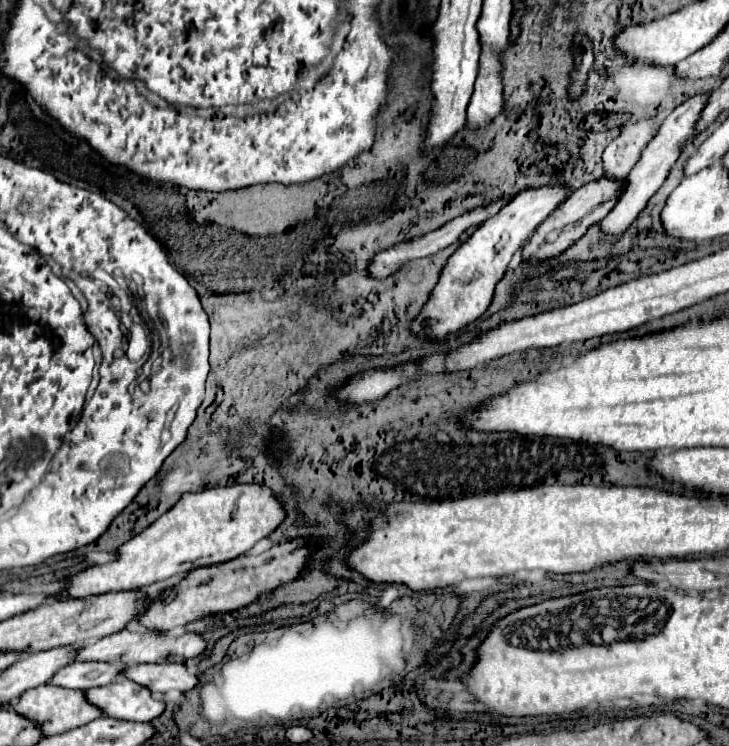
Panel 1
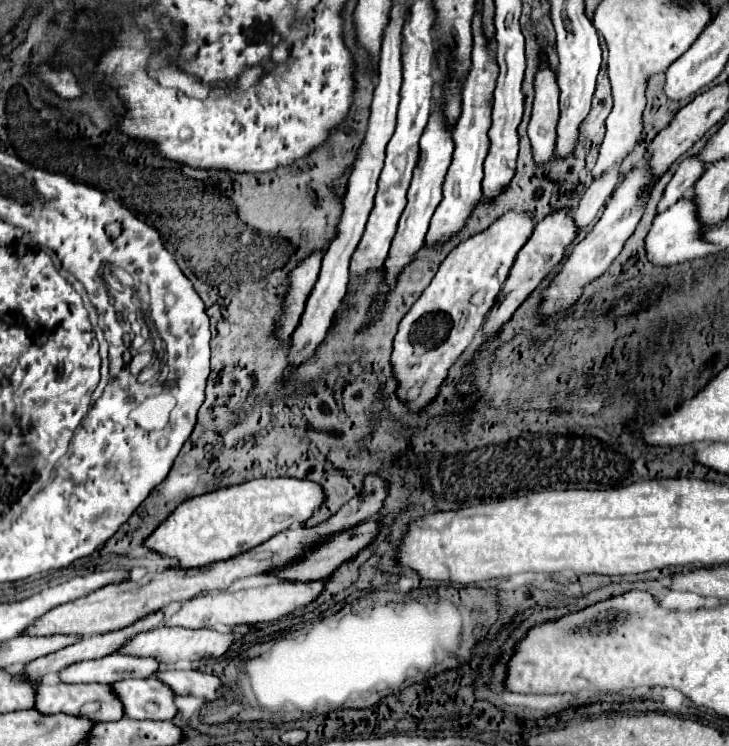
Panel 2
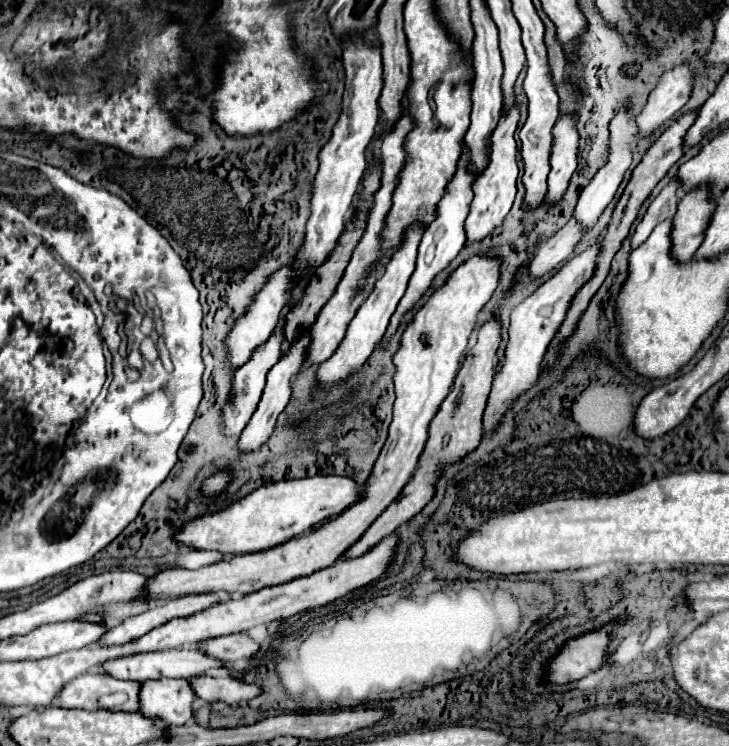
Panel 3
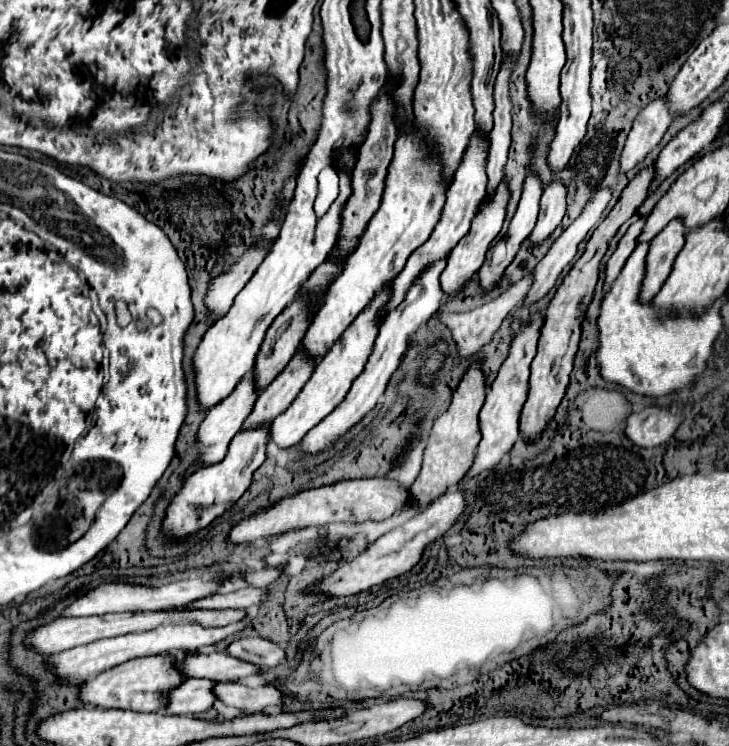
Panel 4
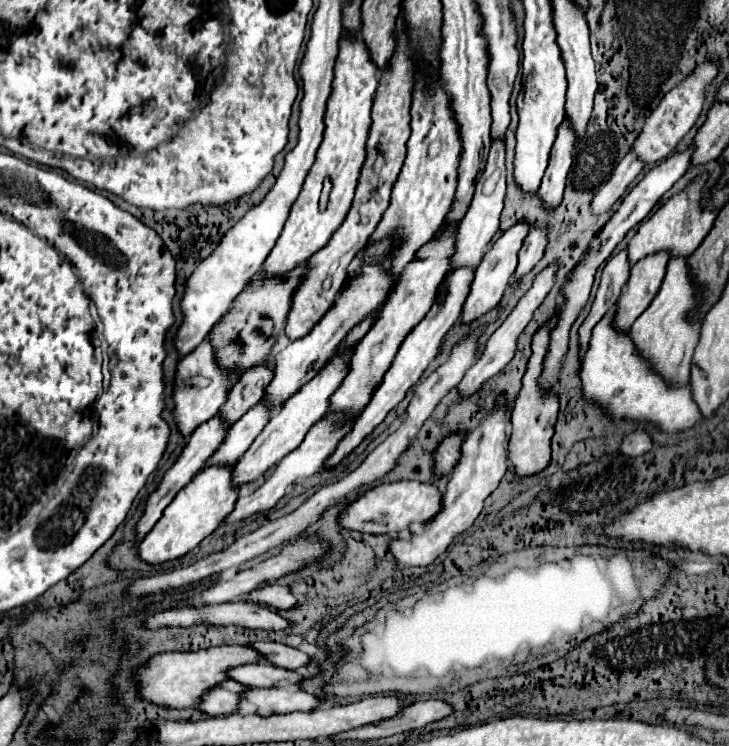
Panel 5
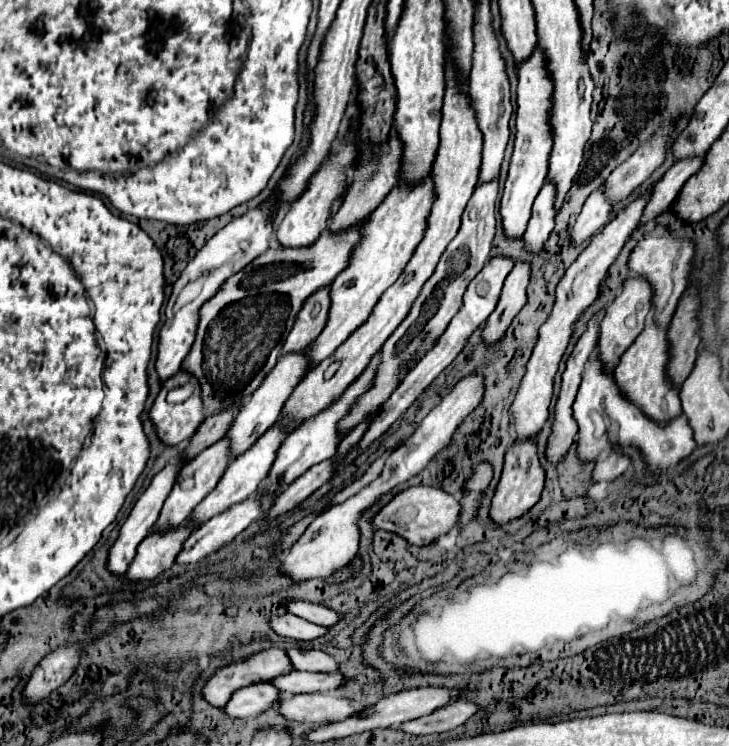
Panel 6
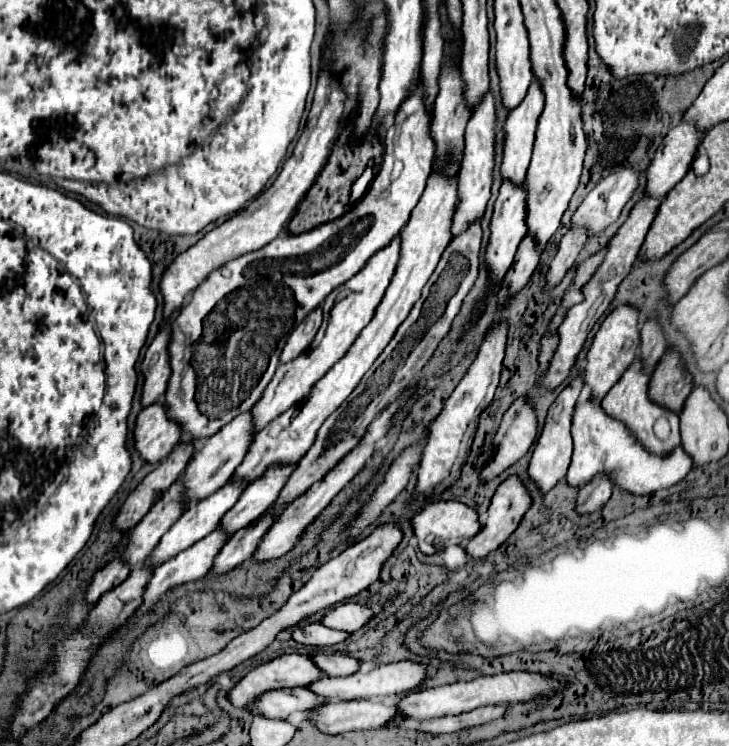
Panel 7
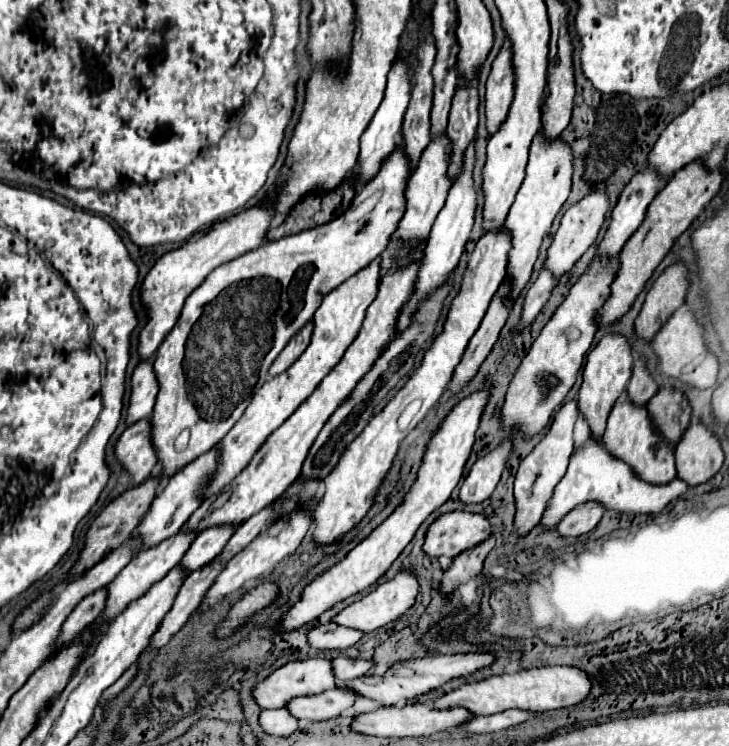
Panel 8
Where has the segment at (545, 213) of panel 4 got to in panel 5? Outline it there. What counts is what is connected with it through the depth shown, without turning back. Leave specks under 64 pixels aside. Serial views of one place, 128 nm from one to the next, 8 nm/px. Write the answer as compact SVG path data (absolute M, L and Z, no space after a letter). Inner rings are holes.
M536 228L530 230L518 254L518 266L516 266L516 272L512 274L512 284L518 284L522 276L536 266L536 262L544 254L544 246L546 246L546 230L536 230Z

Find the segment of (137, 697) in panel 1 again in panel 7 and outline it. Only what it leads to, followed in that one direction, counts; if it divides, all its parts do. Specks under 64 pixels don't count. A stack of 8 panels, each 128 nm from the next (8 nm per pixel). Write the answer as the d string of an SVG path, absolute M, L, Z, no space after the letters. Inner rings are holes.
M282 688L262 694L256 700L256 706L248 710L252 710L252 714L284 720L292 712L310 712L322 704L326 704L326 700L322 700L322 696L314 696L314 692L308 692L306 688Z

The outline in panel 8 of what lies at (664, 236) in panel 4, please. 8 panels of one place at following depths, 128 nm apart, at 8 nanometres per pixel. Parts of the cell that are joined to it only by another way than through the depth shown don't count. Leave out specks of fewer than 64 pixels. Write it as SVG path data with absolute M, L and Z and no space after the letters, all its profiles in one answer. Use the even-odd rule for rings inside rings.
M608 334L604 336L596 348L588 354L588 362L584 368L584 382L580 388L580 400L578 410L588 422L590 434L594 438L602 438L606 430L606 420L610 416L610 408L616 404L616 400L626 392L626 384L632 376L632 352L624 336Z

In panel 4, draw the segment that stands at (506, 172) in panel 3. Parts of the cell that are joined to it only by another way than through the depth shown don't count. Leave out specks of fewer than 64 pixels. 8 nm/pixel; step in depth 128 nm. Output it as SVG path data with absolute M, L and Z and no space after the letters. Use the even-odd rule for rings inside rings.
M502 182L502 184L498 186L496 194L492 196L492 200L480 204L478 214L476 214L474 220L472 220L470 232L456 244L456 248L454 248L454 250L450 252L450 256L448 256L446 272L442 272L442 292L444 292L444 298L456 296L456 294L466 286L466 282L478 272L478 268L482 266L486 250L490 248L492 240L498 236L498 232L500 232L500 228L502 228L502 222L504 222L504 216L506 216L506 202L508 202L508 188L506 188L506 184Z

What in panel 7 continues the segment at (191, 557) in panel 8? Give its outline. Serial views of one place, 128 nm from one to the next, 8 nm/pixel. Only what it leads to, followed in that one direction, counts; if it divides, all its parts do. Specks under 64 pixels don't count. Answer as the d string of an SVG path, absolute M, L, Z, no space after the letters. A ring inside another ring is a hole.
M270 466L260 480L252 482L246 492L242 492L238 504L234 504L234 508L230 508L226 516L222 516L222 532L226 530L228 536L234 536L234 532L238 532L240 528L254 524L254 520L258 520L266 512L266 508L278 498L292 470L294 466Z

